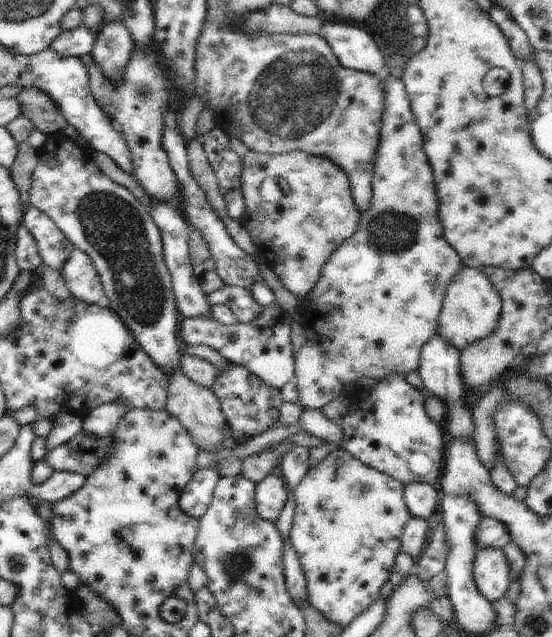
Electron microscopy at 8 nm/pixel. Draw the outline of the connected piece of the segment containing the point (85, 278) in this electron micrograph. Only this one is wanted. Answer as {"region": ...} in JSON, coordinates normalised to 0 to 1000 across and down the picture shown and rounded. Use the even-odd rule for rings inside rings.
{"region":[[[139,389],[111,424],[120,449],[134,468],[158,479],[190,476],[190,458],[167,407]]]}

